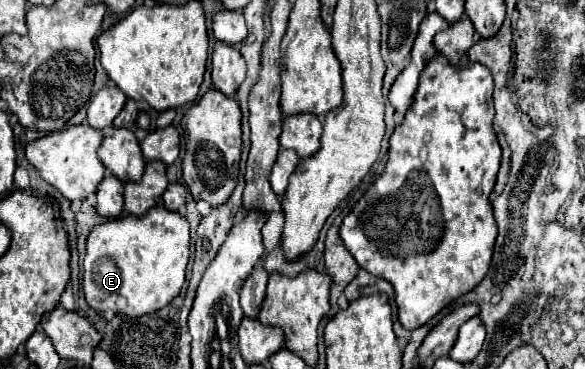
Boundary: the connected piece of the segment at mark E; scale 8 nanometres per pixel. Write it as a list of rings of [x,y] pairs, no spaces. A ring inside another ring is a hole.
[[[169,184],[163,192],[169,210],[157,204],[145,216],[119,216],[91,230],[83,266],[83,292],[91,308],[143,316],[165,308],[181,292],[189,262],[189,222],[175,210],[185,204],[185,196],[183,184]]]

